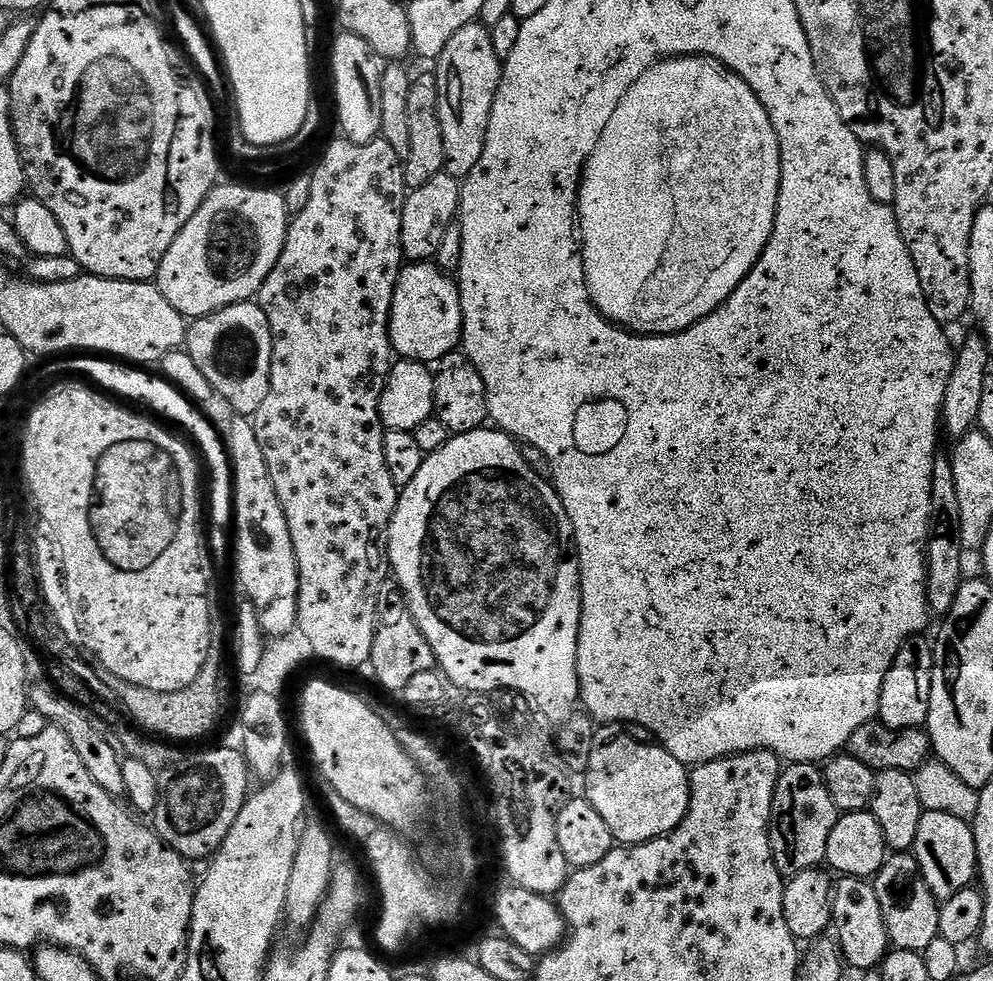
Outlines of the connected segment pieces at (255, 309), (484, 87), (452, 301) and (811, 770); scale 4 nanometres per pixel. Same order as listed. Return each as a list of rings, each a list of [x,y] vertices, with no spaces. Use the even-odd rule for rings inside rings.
[[[259,303],[231,304],[209,316],[193,319],[186,332],[186,351],[190,358],[194,358],[198,370],[206,374],[206,382],[210,382],[210,386],[227,402],[233,413],[249,418],[256,414],[269,393],[270,366],[273,360],[272,331]]]
[[[480,22],[462,26],[462,30],[446,42],[446,50],[442,50],[439,60],[435,61],[434,71],[438,82],[442,142],[446,142],[444,172],[463,178],[478,166],[478,158],[482,158],[490,110],[500,85],[502,57],[494,54],[491,31]]]
[[[412,262],[401,268],[392,299],[388,333],[393,353],[405,360],[417,360],[419,364],[435,365],[446,354],[457,351],[461,347],[464,335],[459,283],[432,262]]]
[[[788,764],[781,771],[776,783],[776,793],[772,803],[772,821],[768,827],[774,862],[780,873],[791,878],[800,872],[819,869],[825,863],[826,842],[830,842],[830,830],[834,830],[837,819],[834,798],[830,798],[830,790],[826,790],[823,771],[814,764]]]

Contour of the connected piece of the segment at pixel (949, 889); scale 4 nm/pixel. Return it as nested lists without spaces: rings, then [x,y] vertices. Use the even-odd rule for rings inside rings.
[[[924,813],[918,822],[914,855],[922,870],[922,878],[926,878],[926,886],[930,886],[937,901],[943,902],[954,898],[954,894],[969,887],[977,879],[976,833],[969,821],[954,818],[954,814]]]

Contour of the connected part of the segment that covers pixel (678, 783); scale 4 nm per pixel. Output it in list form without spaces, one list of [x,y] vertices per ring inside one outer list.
[[[604,730],[595,737],[593,749],[586,763],[588,773],[584,776],[583,795],[602,814],[606,826],[610,826],[610,834],[617,845],[645,844],[654,838],[673,832],[686,818],[690,806],[690,783],[689,769],[674,754],[670,754],[665,748],[655,742],[639,744],[632,736],[627,736],[624,730]]]

